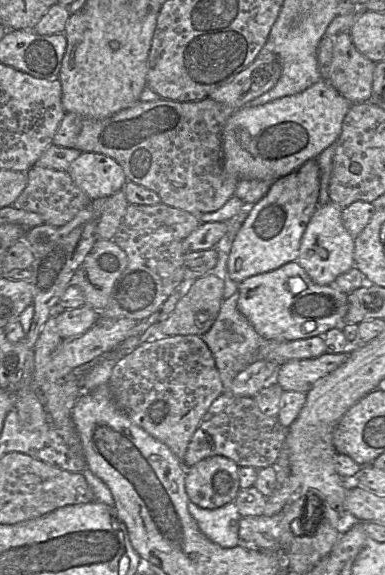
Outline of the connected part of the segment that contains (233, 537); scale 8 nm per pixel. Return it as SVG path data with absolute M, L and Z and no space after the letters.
M188 501L187 507L200 531L209 540L223 548L241 544L239 520L242 516L234 501L216 509L203 509Z

